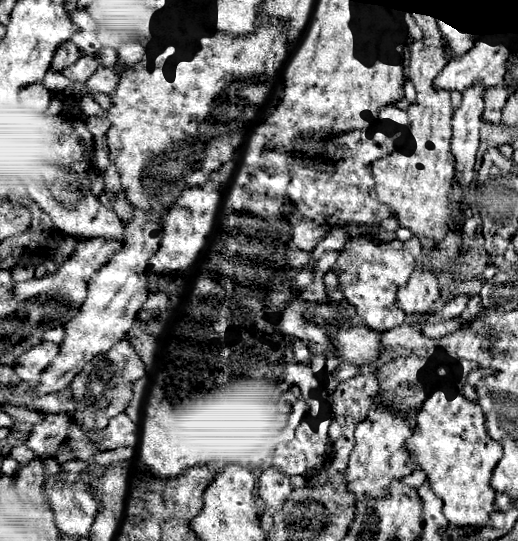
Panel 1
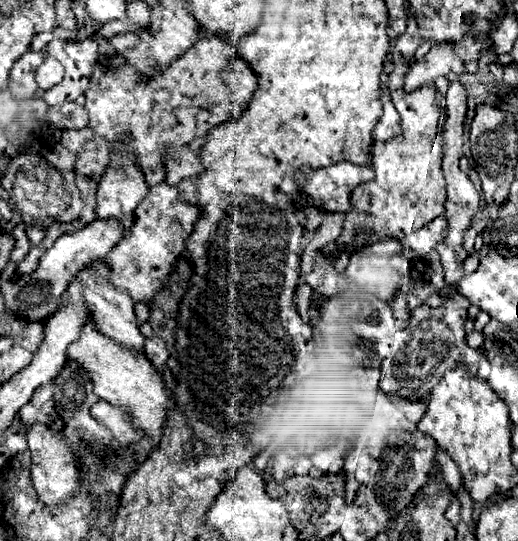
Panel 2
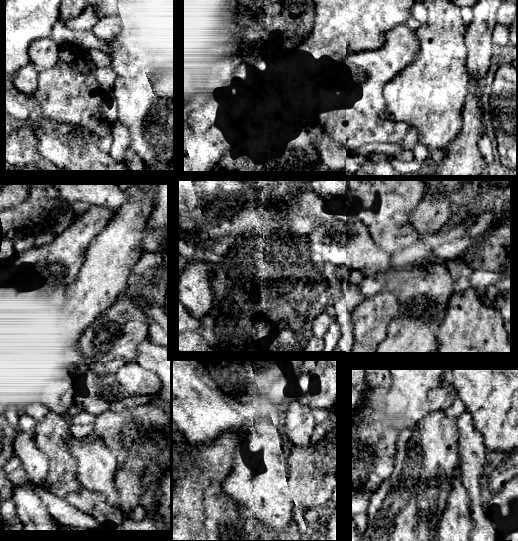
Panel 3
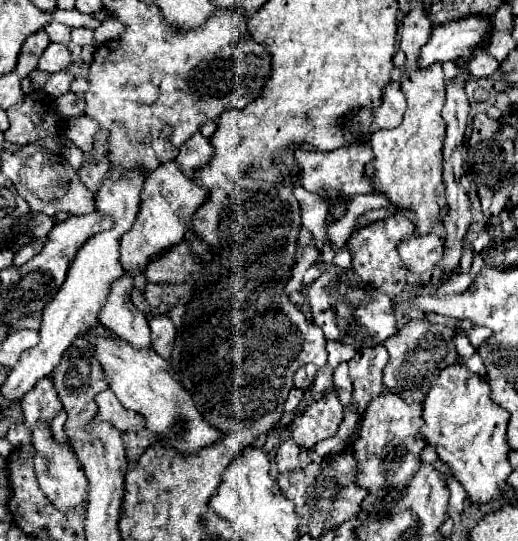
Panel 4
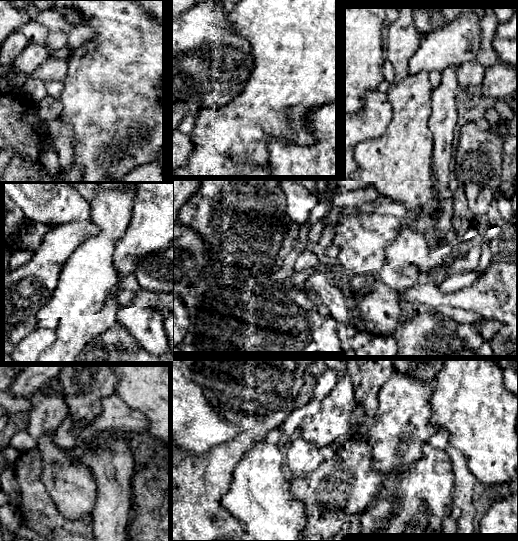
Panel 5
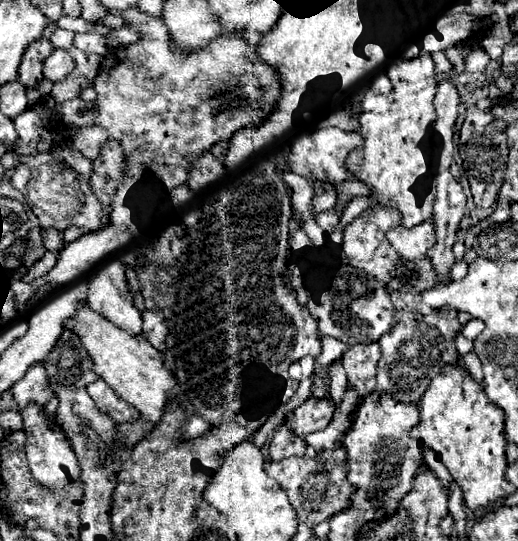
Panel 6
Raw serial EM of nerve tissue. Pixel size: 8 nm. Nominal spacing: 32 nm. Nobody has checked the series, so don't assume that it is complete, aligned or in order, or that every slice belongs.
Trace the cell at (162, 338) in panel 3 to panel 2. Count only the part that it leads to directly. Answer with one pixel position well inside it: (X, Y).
(112, 310)

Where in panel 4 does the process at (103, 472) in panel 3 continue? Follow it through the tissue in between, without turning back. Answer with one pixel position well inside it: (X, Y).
(63, 482)

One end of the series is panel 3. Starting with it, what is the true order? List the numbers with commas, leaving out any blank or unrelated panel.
3, 1, 5, 4, 6, 2

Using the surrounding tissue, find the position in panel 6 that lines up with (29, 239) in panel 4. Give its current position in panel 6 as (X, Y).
(41, 254)

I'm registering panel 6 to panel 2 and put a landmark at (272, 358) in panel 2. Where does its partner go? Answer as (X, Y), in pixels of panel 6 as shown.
(270, 338)

